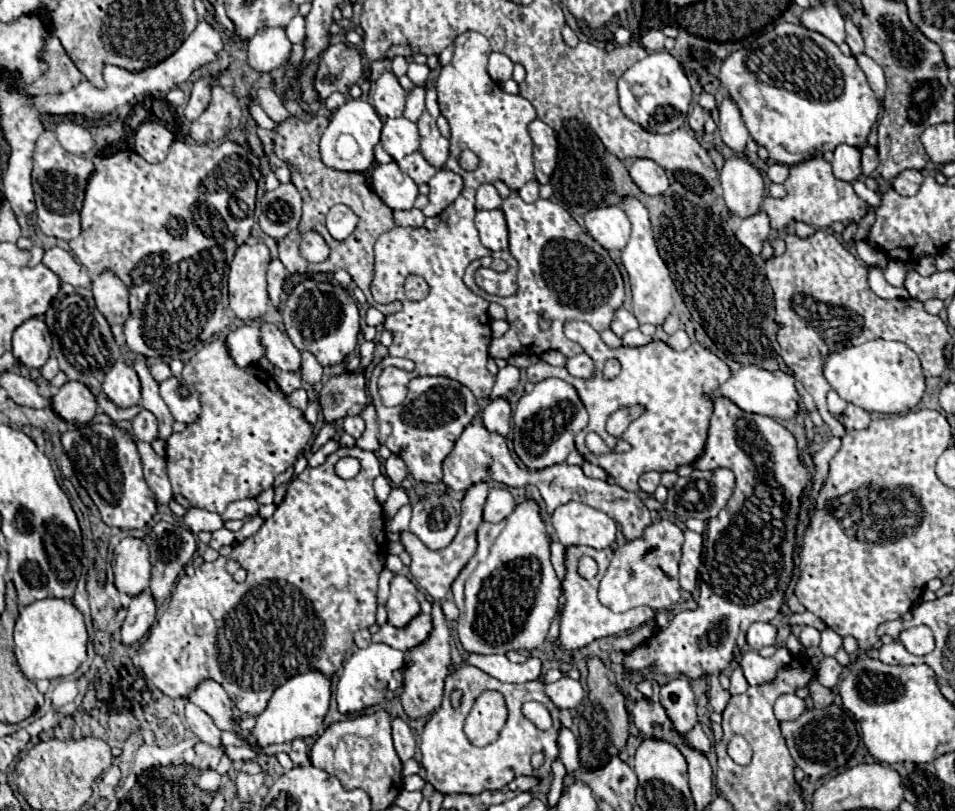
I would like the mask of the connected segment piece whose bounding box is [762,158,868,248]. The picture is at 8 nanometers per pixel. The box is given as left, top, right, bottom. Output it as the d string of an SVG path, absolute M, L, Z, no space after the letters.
M810 158L810 160L804 160L800 164L790 166L790 176L784 182L784 188L786 188L784 198L766 196L762 202L762 210L768 214L770 228L774 232L784 230L790 222L798 222L798 220L806 222L810 226L820 226L820 228L832 226L834 222L842 222L842 224L850 222L844 228L842 238L850 248L856 246L856 242L854 242L854 234L858 228L856 222L860 222L866 216L868 204L856 196L850 182L842 182L842 180L834 178L830 162L826 162L824 158Z

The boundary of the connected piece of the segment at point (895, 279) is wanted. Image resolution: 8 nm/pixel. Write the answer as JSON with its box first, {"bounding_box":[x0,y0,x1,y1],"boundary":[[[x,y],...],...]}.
{"bounding_box":[884,260,908,286],"boundary":[[[890,260],[888,268],[884,270],[884,278],[888,284],[892,286],[904,286],[904,274],[906,274],[908,266],[900,260]]]}

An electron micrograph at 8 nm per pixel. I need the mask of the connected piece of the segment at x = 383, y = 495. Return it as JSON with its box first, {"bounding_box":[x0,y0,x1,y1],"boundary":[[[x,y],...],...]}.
{"bounding_box":[374,474,392,502],"boundary":[[[380,474],[380,476],[374,480],[374,492],[376,492],[376,498],[378,498],[380,502],[386,502],[390,490],[392,490],[390,480],[388,480],[384,474]]]}

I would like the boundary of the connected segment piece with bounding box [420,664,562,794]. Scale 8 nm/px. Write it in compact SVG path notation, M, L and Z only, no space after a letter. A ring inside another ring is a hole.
M464 664L456 674L450 674L444 686L444 700L440 710L432 714L432 722L426 722L426 728L420 736L420 750L422 750L422 766L428 770L428 782L442 794L480 794L484 790L500 790L508 786L516 776L534 776L534 778L548 778L550 774L550 764L558 758L558 730L560 730L560 720L558 720L558 708L544 698L544 682L542 678L526 682L526 684L502 684L500 680L484 674L482 670ZM454 688L464 690L464 700L458 708L450 706L450 692ZM480 690L500 690L506 698L508 706L508 722L504 730L500 732L500 738L484 748L476 748L470 744L466 738L462 726L464 718L468 716L468 710L472 708L472 702L476 700L476 694ZM524 702L540 702L548 708L552 716L552 728L550 730L538 730L524 714L522 714L522 704ZM542 750L546 754L546 762L540 768L532 768L530 758L534 752Z

